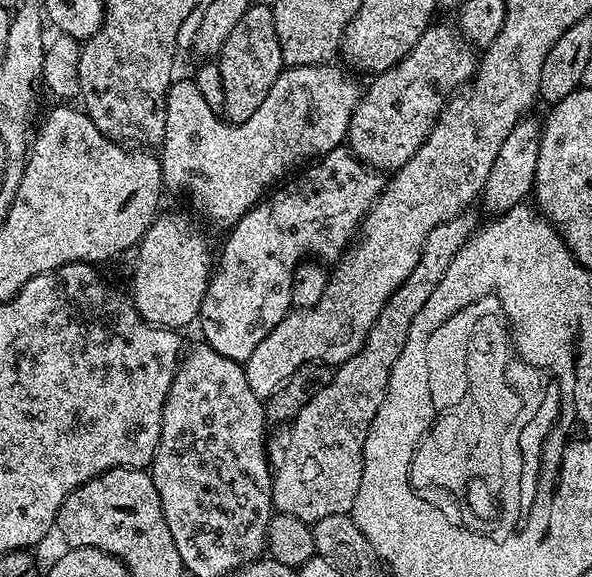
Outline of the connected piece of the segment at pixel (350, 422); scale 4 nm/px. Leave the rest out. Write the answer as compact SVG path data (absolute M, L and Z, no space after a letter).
M472 208L463 210L458 216L438 224L434 232L426 236L418 264L414 264L414 272L410 272L394 296L386 300L360 351L335 367L328 385L304 405L298 416L281 425L277 429L280 431L267 439L272 505L279 513L298 516L298 520L309 524L322 520L322 516L351 514L354 496L358 496L358 484L362 484L366 436L386 396L394 360L398 360L406 344L406 336L410 336L414 316L422 312L422 304L430 300L430 292L442 284L442 276L446 276L446 268L450 268L450 260L458 256L460 249L476 232L478 222L474 211Z

